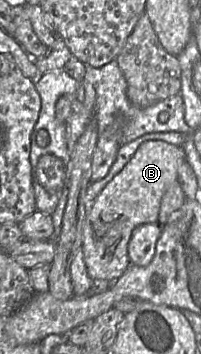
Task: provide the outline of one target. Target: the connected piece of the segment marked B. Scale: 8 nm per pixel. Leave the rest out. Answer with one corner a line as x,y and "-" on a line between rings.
158,140
146,141
139,146
126,166
93,200
82,226
82,252
91,280
114,282
130,267
127,246
133,230
142,224
157,222
162,197
171,184
178,180
178,169
185,160
182,146

